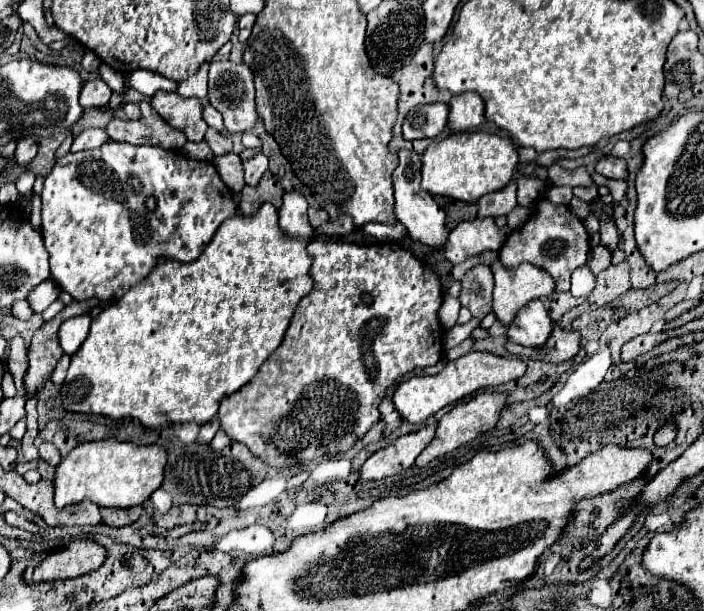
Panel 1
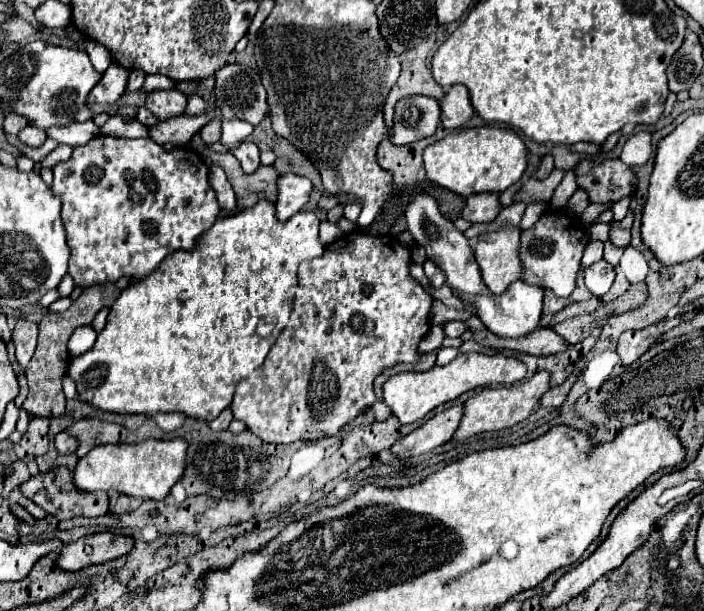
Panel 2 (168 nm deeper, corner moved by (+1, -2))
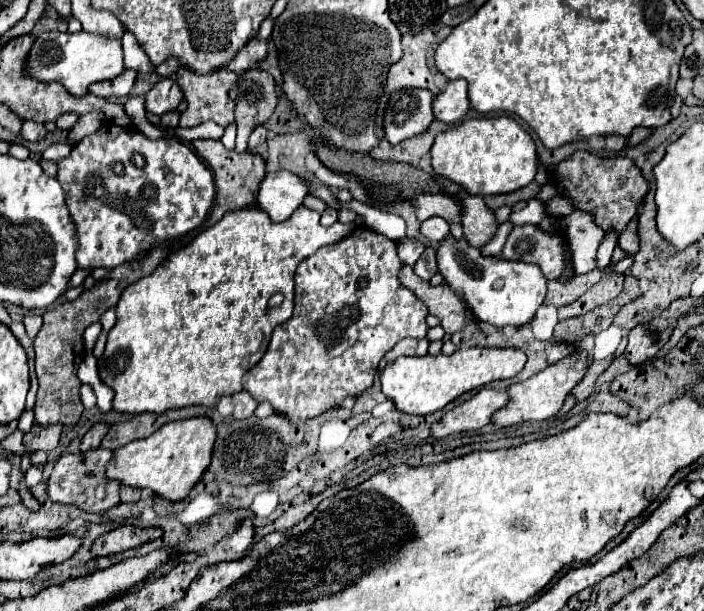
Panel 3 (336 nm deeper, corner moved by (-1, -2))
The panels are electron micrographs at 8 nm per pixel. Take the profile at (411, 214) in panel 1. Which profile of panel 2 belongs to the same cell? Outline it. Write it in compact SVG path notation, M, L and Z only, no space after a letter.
M419 194L413 198L407 206L407 230L413 234L415 242L427 250L427 258L437 264L439 270L447 276L447 286L453 290L457 298L467 302L469 306L475 308L477 316L481 322L497 336L507 336L507 338L519 338L523 334L533 332L539 326L541 320L541 308L543 308L543 290L539 286L527 284L523 280L517 280L505 290L505 294L493 294L483 278L481 270L475 262L473 250L469 246L469 240L457 232L451 220L443 218L435 200L427 194Z

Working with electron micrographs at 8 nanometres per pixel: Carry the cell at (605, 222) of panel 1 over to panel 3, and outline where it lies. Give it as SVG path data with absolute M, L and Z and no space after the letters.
M633 218L629 222L629 226L625 226L623 234L619 234L619 246L627 252L627 254L635 254L639 250L639 238L637 238L637 218Z

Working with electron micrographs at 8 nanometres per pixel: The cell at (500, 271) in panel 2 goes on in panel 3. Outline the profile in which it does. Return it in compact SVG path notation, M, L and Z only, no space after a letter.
M437 178L445 192L451 192L451 194L459 194L459 200L463 202L463 234L465 234L465 240L475 246L477 250L483 250L495 236L497 228L499 228L499 222L495 218L495 210L491 210L487 204L485 204L485 198L483 196L471 196L471 194L465 194L459 186L443 180L443 178Z

